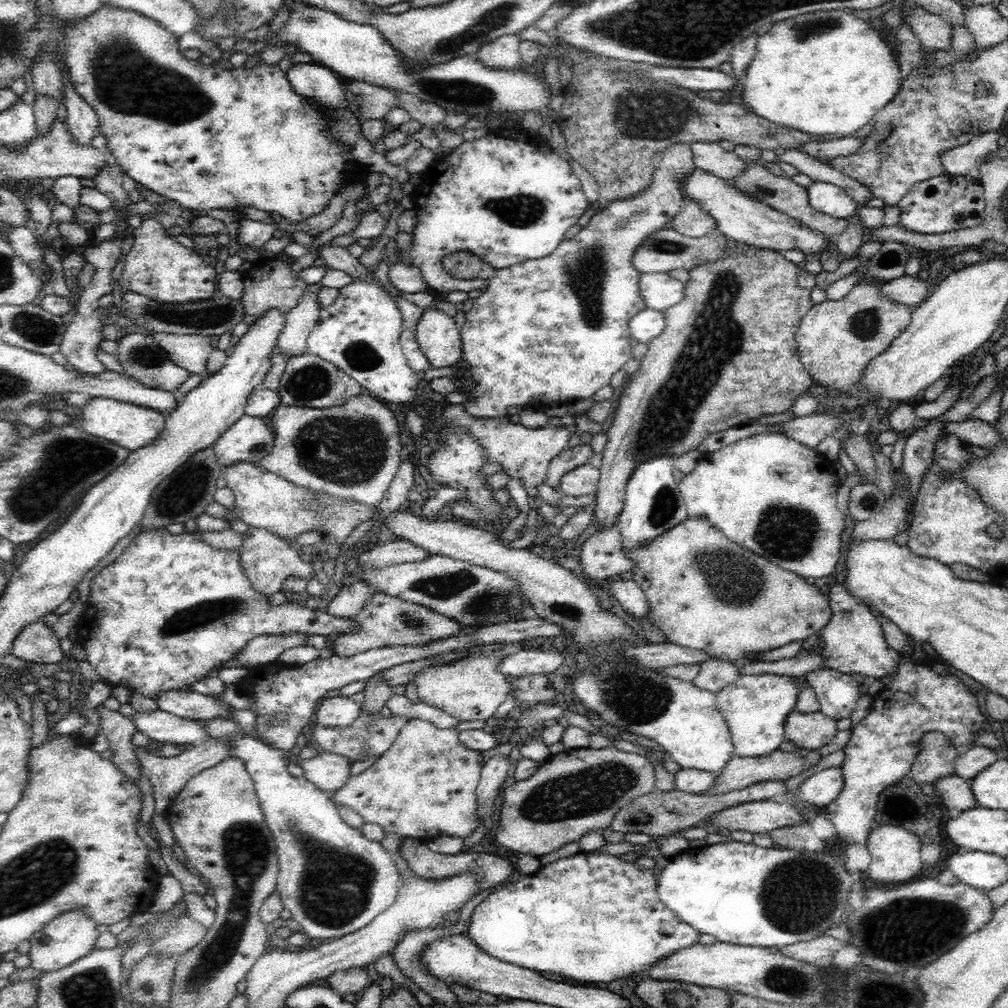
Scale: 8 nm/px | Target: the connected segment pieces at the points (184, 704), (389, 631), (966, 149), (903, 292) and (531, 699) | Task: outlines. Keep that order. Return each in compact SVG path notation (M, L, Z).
M160 690L154 698L160 710L182 719L210 720L215 717L233 717L224 701L214 701L210 695L190 690Z
M376 593L370 600L369 603L366 603L364 605L364 608L359 612L356 613L353 616L353 620L357 622L357 625L359 626L359 631L352 631L351 633L341 633L338 638L334 639L332 642L328 643L330 647L333 648L334 653L338 656L354 656L354 654L360 654L360 652L366 652L366 650L372 650L372 648L380 648L381 645L385 646L394 646L396 644L424 644L424 642L430 642L430 640L438 640L438 638L448 638L448 636L458 636L460 632L463 631L473 631L473 630L462 630L462 627L458 625L458 623L454 623L454 621L450 621L450 619L447 619L446 617L443 617L442 615L438 614L438 612L430 610L430 608L402 600L401 598L398 598L397 596L390 596L389 594L384 593Z
M998 128L996 131L975 136L962 146L954 146L954 148L940 152L938 157L944 167L944 173L953 177L969 174L972 178L980 178L979 162L987 156L995 154L1000 132L1001 130Z
M903 275L885 283L881 287L881 293L896 303L916 308L928 298L929 288L929 285L918 277Z
M537 674L516 679L513 684L516 693L518 706L522 710L536 706L536 704L548 704L548 700L554 698L555 692L551 681L546 679L546 675Z

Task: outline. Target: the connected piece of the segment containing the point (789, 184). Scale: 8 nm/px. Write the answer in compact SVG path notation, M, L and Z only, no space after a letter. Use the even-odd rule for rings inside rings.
M747 162L745 173L728 181L731 181L740 190L744 190L752 198L757 198L760 202L766 203L774 210L778 210L778 212L794 218L800 225L810 228L815 234L822 234L823 238L835 239L838 236L842 236L849 227L849 218L831 217L814 210L810 206L808 195L806 194L806 187L794 183L788 176L776 177L774 174L768 172L768 170L765 170L764 167L760 166L760 164Z

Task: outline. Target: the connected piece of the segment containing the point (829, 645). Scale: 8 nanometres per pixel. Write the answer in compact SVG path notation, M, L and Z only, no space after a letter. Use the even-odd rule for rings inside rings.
M836 583L825 595L830 607L830 620L817 633L822 641L822 666L844 674L860 674L862 677L882 678L899 669L901 652L888 646L882 625L864 603L858 603L843 584Z

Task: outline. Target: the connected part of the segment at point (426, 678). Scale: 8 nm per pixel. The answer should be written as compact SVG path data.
M508 643L503 649L490 655L480 655L465 661L454 661L445 665L434 665L419 672L414 678L418 699L430 706L443 710L460 720L487 720L491 718L498 706L506 700L509 691L508 680L498 673L496 664L508 654L520 650L520 643Z

